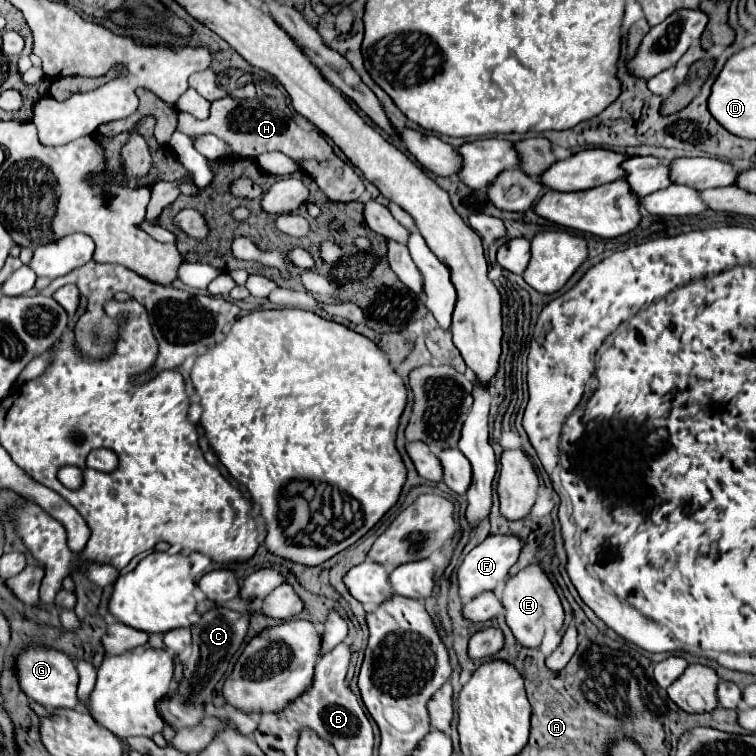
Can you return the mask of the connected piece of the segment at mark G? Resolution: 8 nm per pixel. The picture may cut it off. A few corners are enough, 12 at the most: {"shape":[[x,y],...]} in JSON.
{"shape":[[23,648],[23,692],[45,708],[77,706],[77,670],[59,650]]}

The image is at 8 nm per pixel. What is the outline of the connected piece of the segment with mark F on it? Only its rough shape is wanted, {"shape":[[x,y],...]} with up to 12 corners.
{"shape":[[515,534],[487,536],[459,566],[461,600],[495,590],[519,560]]}

